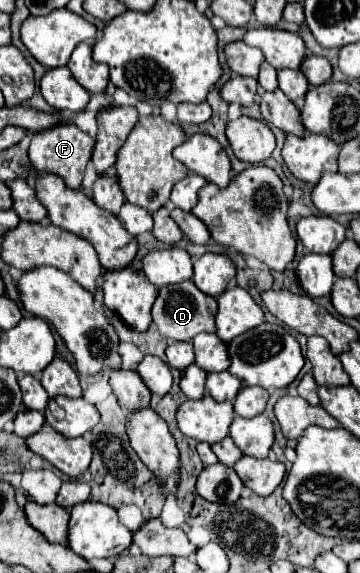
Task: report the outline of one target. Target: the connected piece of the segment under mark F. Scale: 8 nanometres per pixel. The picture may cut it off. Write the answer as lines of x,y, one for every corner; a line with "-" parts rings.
58,124
54,128
34,134
30,150
28,150
28,158
30,158
30,164
34,170
56,174
64,180
64,184
68,188
78,190
86,164
92,156
92,148
94,148
94,138
90,138
86,132
82,132
76,124

